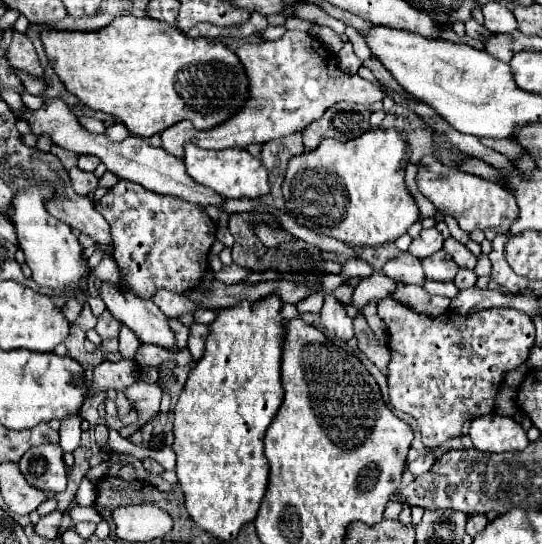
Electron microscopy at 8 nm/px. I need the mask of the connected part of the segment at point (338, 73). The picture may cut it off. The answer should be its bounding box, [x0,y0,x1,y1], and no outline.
[162,32,384,158]

